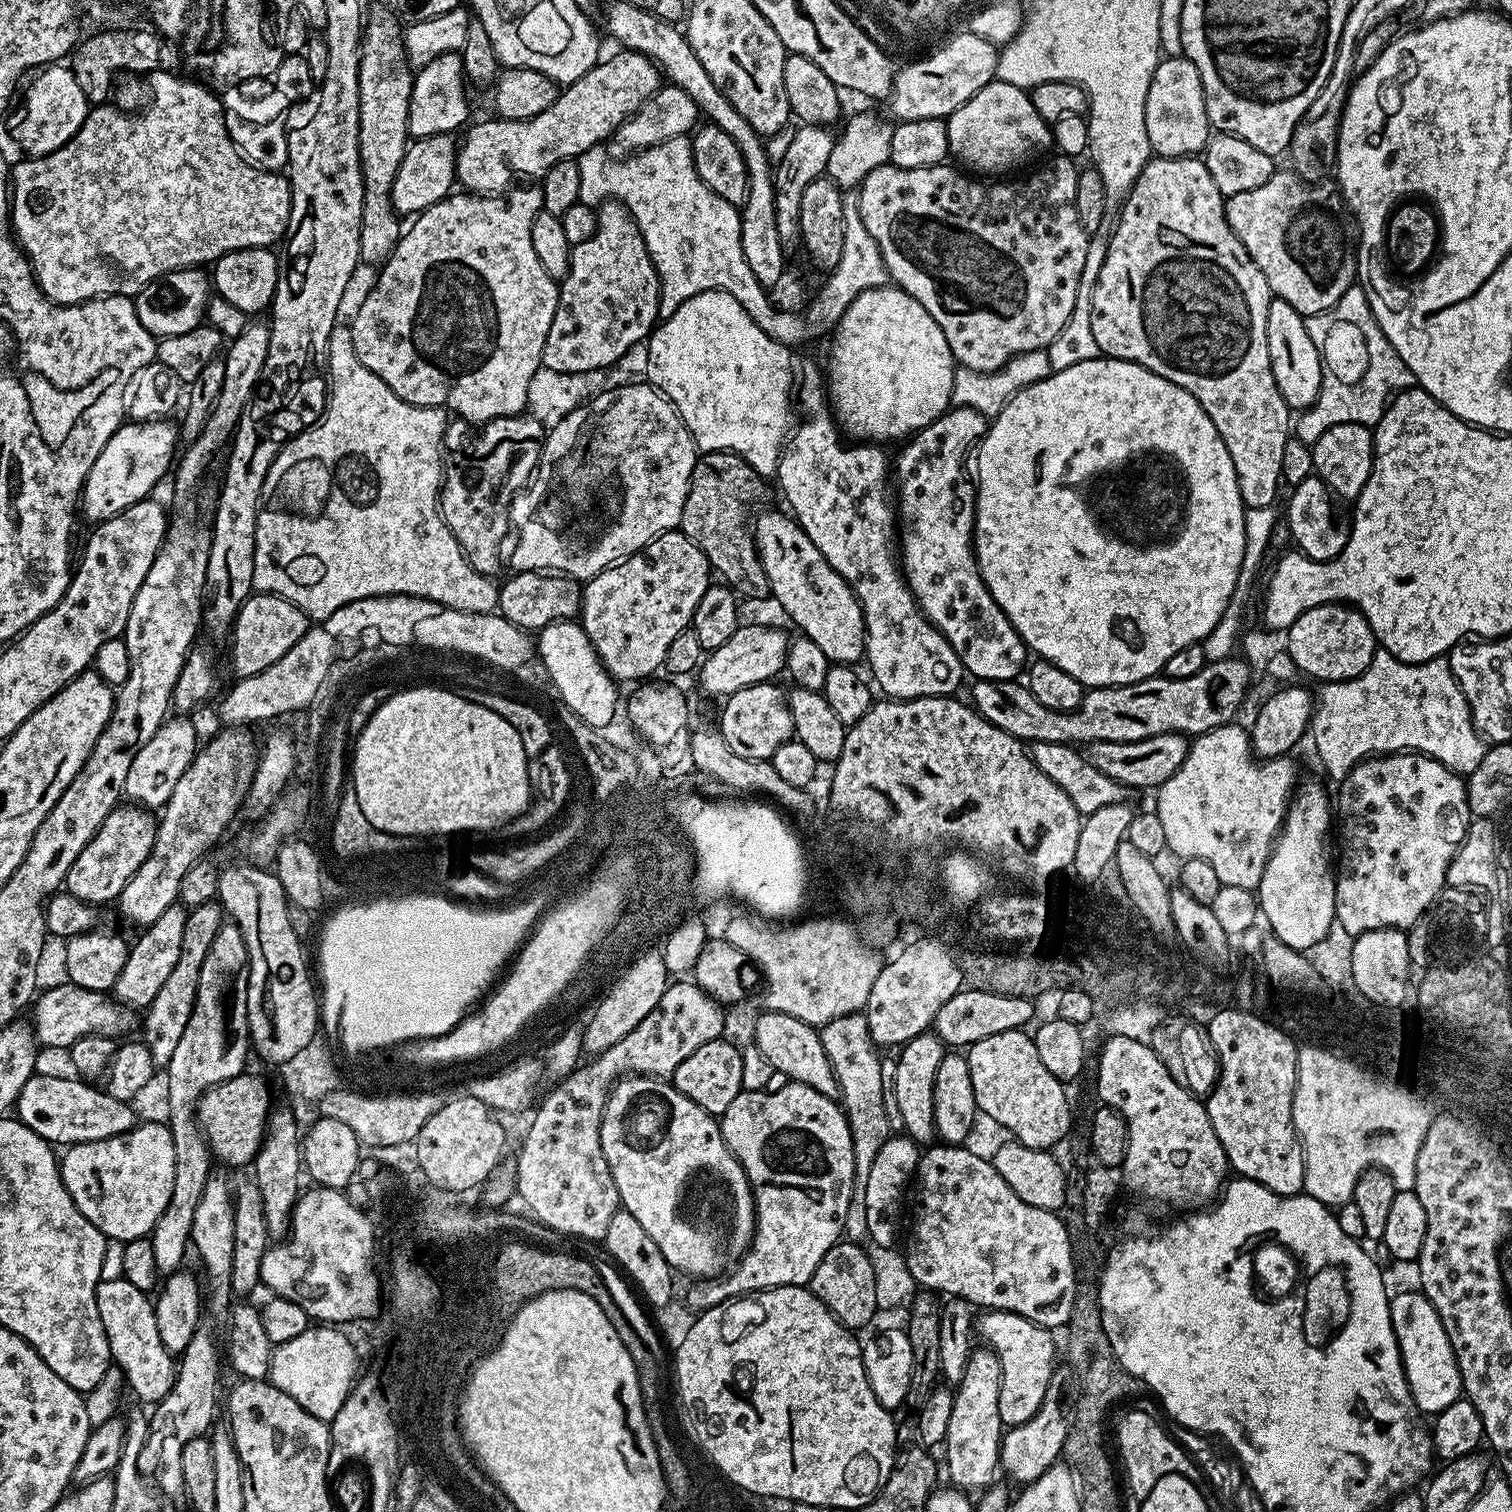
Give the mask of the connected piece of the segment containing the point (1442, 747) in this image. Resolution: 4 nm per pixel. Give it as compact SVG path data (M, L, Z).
M1378 650L1374 654L1374 658L1370 662L1368 669L1362 673L1361 676L1356 676L1352 680L1338 680L1335 682L1328 682L1323 685L1324 688L1318 692L1318 699L1314 704L1314 711L1310 721L1310 740L1316 743L1316 756L1320 759L1322 767L1328 771L1328 776L1333 782L1339 782L1345 776L1350 774L1350 770L1361 760L1365 758L1375 758L1385 754L1394 752L1418 752L1421 756L1431 756L1432 759L1442 762L1452 772L1459 772L1461 777L1467 778L1471 772L1478 770L1478 762L1482 762L1486 751L1486 741L1483 736L1477 732L1472 715L1470 714L1470 706L1466 702L1466 698L1462 694L1462 690L1458 686L1458 682L1454 678L1454 674L1450 670L1447 659L1437 658L1434 660L1427 660L1425 664L1404 664L1398 658L1394 658L1383 650Z

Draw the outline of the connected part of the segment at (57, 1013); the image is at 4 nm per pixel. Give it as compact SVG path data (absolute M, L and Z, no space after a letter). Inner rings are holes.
M71 982L56 984L35 997L31 1009L31 1023L36 1030L37 1041L48 1048L71 1049L72 1043L84 1036L106 1036L109 1038L124 1038L129 1035L132 1027L137 1027L138 1016L128 1005L120 1003L115 998L109 998L103 992L91 992L78 988ZM109 998L109 1000L107 1000ZM125 1035L125 1036L124 1036ZM124 1036L124 1037L120 1037Z

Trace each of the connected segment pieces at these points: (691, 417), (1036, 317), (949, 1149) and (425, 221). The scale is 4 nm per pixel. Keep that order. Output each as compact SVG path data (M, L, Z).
M715 288L709 292L702 294L694 294L694 298L690 298L686 302L682 302L678 306L678 310L674 310L674 314L670 314L670 318L666 321L657 323L652 329L651 336L646 341L646 349L648 348L648 376L647 383L654 388L659 388L672 405L676 407L676 413L682 418L682 422L690 430L692 441L701 453L706 452L734 452L737 456L741 456L751 468L760 476L765 478L775 477L778 466L780 465L781 451L790 435L790 429L793 427L792 412L794 416L794 372L792 376L792 356L790 348L786 345L779 344L774 338L770 338L769 334L764 333L750 318L750 314L746 314L746 310L742 310L742 306L738 302L738 298L734 298L728 292L722 292Z
M1063 154L1057 157L1057 160L1042 165L1037 172L1032 172L1021 180L1008 178L1003 182L985 182L980 178L973 178L948 162L925 168L899 168L889 162L878 166L878 170L870 170L870 174L866 174L866 178L858 187L862 222L881 251L891 283L918 302L922 302L922 306L926 306L930 318L934 318L934 322L942 326L942 334L946 334L946 342L950 342L952 357L959 367L972 371L996 372L1023 352L1047 349L1048 344L1054 342L1058 334L1062 334L1062 326L1066 326L1074 310L1074 298L1078 298L1078 278L1082 278L1082 266L1086 266L1089 233L1084 231L1082 222L1078 222L1078 210L1074 210L1077 165L1072 165L1075 163Z
M943 1142L937 1143L936 1145L938 1145L937 1148L934 1148L935 1146L929 1147L929 1152L925 1151L920 1158L918 1183L914 1188L914 1196L916 1192L916 1213L912 1216L912 1233L908 1236L908 1249L904 1248L902 1252L906 1266L909 1267L910 1274L913 1275L917 1285L921 1289L931 1290L936 1294L945 1292L945 1297L948 1298L966 1300L969 1304L980 1310L1013 1312L1030 1322L1041 1324L1043 1328L1049 1330L1057 1330L1056 1328L1063 1329L1068 1323L1070 1312L1074 1310L1076 1278L1074 1259L1071 1257L1070 1239L1067 1238L1066 1227L1059 1220L1057 1213L1046 1209L1036 1209L1034 1206L1022 1202L1018 1198L1018 1195L1014 1194L1014 1190L1006 1184L998 1170L995 1169L993 1161L988 1158L983 1160L978 1153L971 1152L968 1146L957 1146Z
M509 187L503 194L464 194L456 196L449 194L443 200L430 206L425 212L419 213L412 225L407 225L406 231L396 243L396 247L389 254L387 260L379 269L380 277L376 285L368 292L368 297L360 304L356 317L350 320L354 350L362 362L394 394L398 394L410 401L411 404L421 402L443 402L449 413L455 414L459 419L473 426L483 426L494 418L503 416L519 416L528 407L527 391L530 380L536 371L542 367L540 359L542 350L546 346L546 334L550 334L550 322L554 322L554 310L558 306L560 290L557 281L542 270L538 262L538 254L534 254L534 242L530 242L530 230L534 226L534 218L544 207L539 187L515 188Z

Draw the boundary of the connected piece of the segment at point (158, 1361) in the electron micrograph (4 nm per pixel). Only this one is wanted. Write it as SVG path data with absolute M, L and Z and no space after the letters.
M101 1279L96 1288L96 1301L98 1314L102 1318L102 1330L106 1330L112 1364L124 1373L125 1385L129 1389L132 1387L138 1399L159 1402L174 1386L178 1364L158 1334L155 1303L149 1293L138 1290L138 1286L129 1280L108 1279Z

